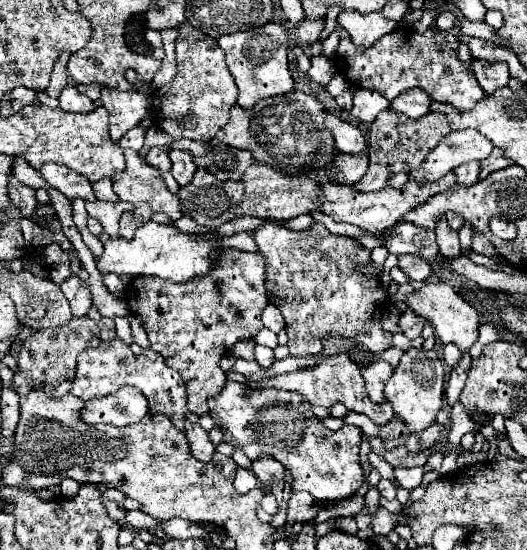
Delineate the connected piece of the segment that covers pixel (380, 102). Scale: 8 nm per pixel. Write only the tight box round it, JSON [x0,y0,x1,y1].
[350,88,390,124]

